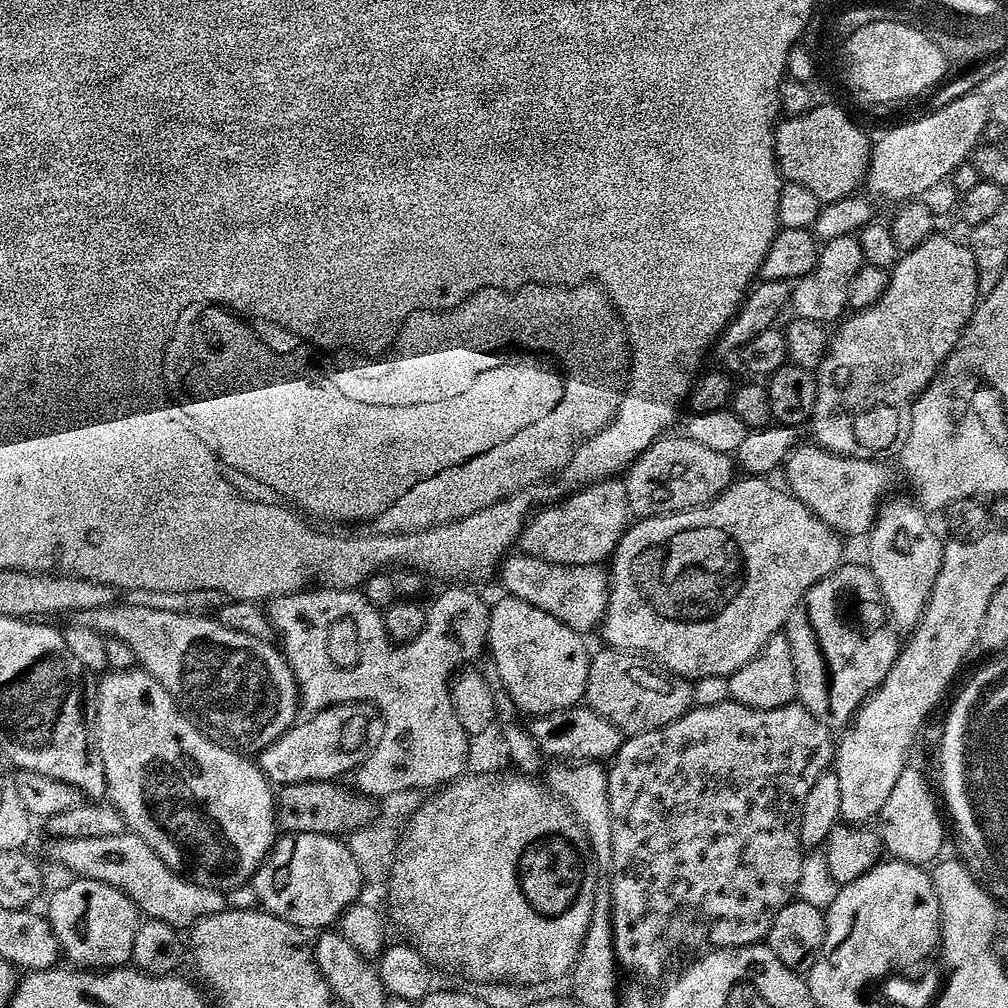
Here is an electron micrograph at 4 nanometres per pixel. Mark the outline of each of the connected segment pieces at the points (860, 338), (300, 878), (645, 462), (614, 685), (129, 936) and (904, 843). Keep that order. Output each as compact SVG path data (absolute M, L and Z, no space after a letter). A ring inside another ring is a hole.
M937 234L931 236L922 246L918 246L912 252L901 255L899 264L891 269L888 289L882 294L882 298L877 304L857 311L856 316L849 315L847 319L839 325L836 336L831 337L830 343L834 345L834 356L825 355L823 364L818 369L818 394L816 395L816 410L812 413L810 427L816 431L815 442L821 449L832 453L835 456L847 456L854 459L875 460L881 462L891 461L890 458L899 457L904 451L906 442L910 438L912 429L912 408L920 399L920 393L925 392L932 384L932 380L944 363L948 361L948 355L956 349L956 344L968 329L968 323L972 321L972 316L976 313L978 305L981 303L982 295L979 290L979 267L975 262L975 256L967 243L959 244L956 240L951 240L948 236ZM830 359L832 360L832 372L834 372L834 382L830 386Z
M302 836L296 840L296 860L280 880L280 900L268 900L263 911L291 924L293 929L332 930L341 923L345 912L360 899L364 882L359 866L347 843L331 836Z
M661 438L651 444L627 469L628 481L624 480L622 485L628 495L628 511L640 520L654 520L713 504L734 483L734 460L731 455L710 450L687 438L668 439Z
M604 650L601 656L593 655L588 665L586 704L591 711L597 712L629 737L646 736L678 723L693 711L694 684L691 679L653 666L639 654L617 654Z
M78 878L52 900L46 917L56 935L61 953L84 970L120 970L132 964L138 909L114 886Z
M906 770L894 786L894 794L886 801L886 806L878 817L878 835L889 857L917 866L935 865L944 852L944 822L937 793L932 793L928 780L920 772ZM937 802L937 805L936 805ZM936 860L936 861L935 861Z

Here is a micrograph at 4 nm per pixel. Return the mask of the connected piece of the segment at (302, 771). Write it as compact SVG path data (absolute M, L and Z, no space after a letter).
M336 707L299 723L259 755L258 766L261 772L273 785L280 788L290 785L331 783L343 779L344 760L338 760L338 754L334 758L332 754L328 756L328 740L338 740L340 724L342 712Z

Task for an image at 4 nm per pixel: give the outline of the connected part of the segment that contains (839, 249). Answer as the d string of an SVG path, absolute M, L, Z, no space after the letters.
M855 235L836 236L827 241L823 245L816 269L809 276L795 281L793 288L796 289L792 292L795 315L799 319L813 320L825 326L831 325L831 320L839 321L849 311L854 278L865 266L864 251Z

